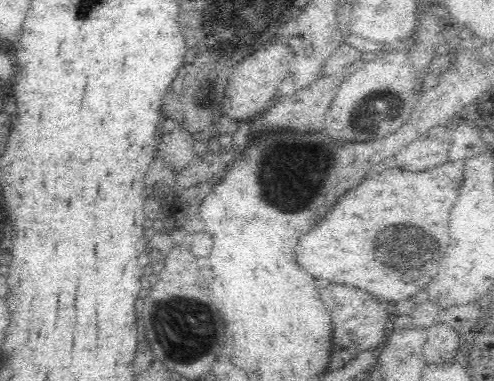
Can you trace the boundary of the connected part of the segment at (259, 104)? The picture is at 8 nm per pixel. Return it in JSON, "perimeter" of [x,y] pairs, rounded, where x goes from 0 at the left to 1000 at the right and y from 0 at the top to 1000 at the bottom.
{"perimeter":[[[569,115],[528,121],[520,136],[512,136],[472,178],[445,283],[460,307],[476,318],[526,302],[545,283],[553,247],[561,241],[561,226],[573,215],[581,194],[585,194],[585,131]]]}

